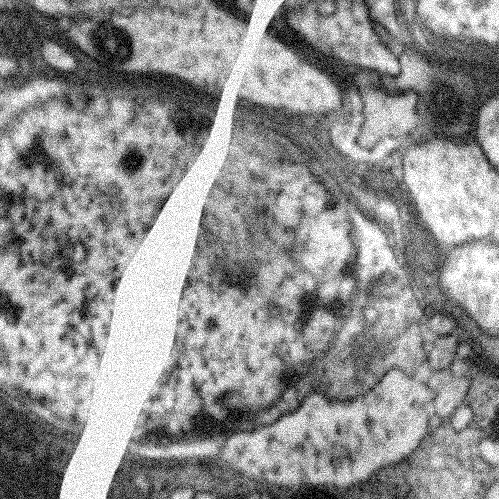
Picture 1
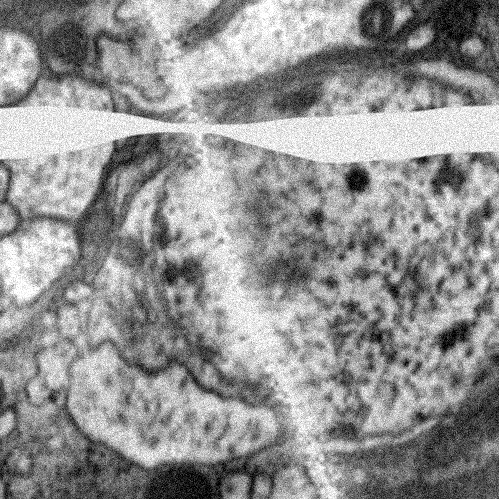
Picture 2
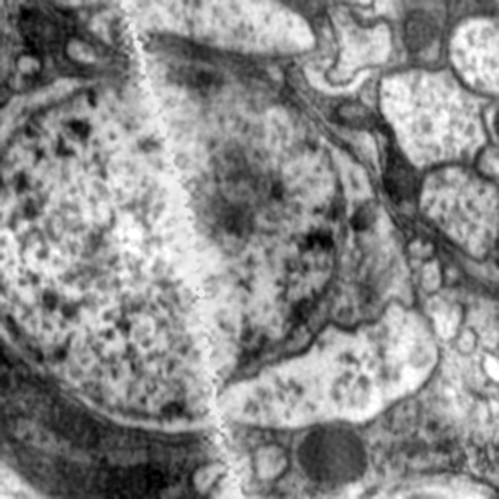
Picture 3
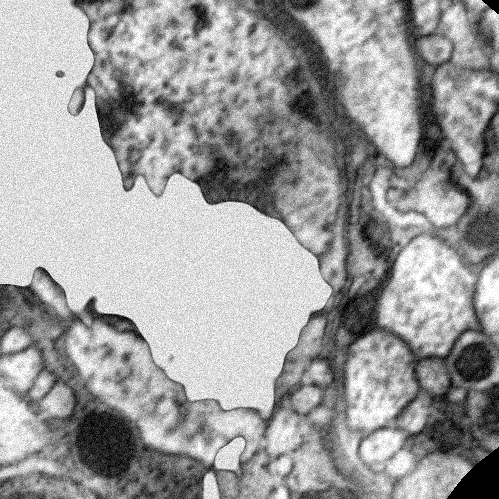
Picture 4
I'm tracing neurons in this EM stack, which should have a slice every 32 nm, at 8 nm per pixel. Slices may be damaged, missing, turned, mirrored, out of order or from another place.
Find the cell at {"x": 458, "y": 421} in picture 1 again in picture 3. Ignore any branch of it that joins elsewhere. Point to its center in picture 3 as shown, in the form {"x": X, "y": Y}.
{"x": 467, "y": 342}

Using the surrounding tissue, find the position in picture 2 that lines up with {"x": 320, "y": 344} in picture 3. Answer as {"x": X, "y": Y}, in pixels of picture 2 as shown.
{"x": 183, "y": 380}

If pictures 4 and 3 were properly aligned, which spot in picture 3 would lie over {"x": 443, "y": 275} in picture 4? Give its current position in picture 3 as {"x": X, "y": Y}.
{"x": 426, "y": 91}

